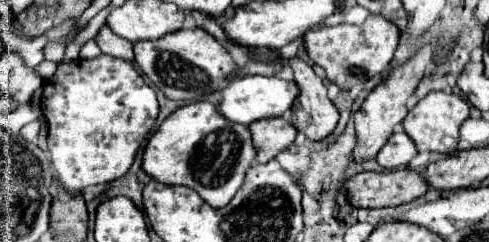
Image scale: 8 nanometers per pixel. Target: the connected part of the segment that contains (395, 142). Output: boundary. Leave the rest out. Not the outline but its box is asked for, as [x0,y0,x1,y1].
[377,133,415,169]

